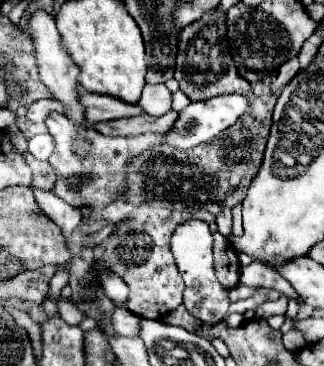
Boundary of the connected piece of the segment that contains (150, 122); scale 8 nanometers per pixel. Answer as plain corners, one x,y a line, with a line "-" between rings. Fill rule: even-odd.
169,112
165,116
147,116
147,114
139,114
139,116
131,116
131,118
121,118
121,120
109,120
109,122
99,122
93,128
101,134
109,134
109,136
137,136
137,134
145,134
145,132
159,132
165,134
173,122
177,120
177,112

